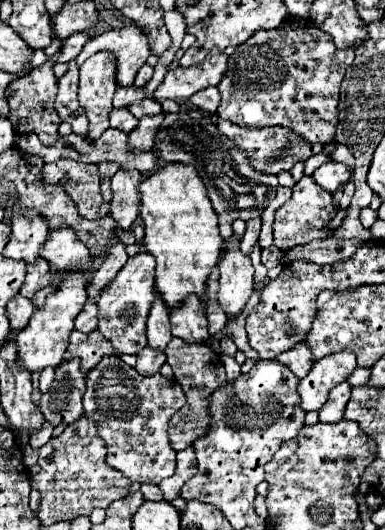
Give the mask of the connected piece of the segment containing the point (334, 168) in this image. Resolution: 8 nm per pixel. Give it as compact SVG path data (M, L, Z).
M326 162L320 168L316 168L316 172L312 174L314 182L320 184L326 192L336 192L342 184L346 184L350 180L350 166L346 166L344 162Z

